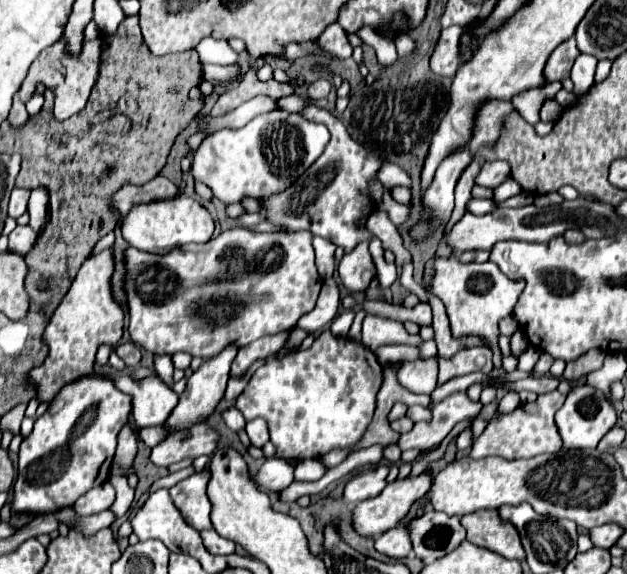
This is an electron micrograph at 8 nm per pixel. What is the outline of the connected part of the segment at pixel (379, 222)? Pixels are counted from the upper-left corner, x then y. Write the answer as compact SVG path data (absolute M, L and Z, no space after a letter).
M375 209L367 220L366 228L381 240L384 249L390 249L394 253L398 268L412 261L411 254L403 245L402 237L385 211Z

